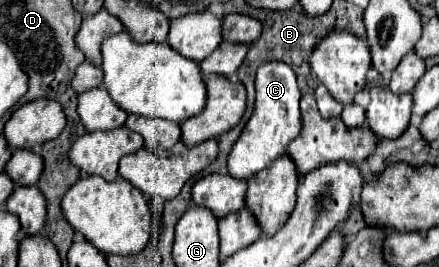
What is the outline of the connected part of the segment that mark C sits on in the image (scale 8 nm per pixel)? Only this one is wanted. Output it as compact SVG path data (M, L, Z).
M269 61L257 69L255 77L255 107L253 113L233 145L227 161L227 171L235 179L245 179L249 173L269 167L275 159L285 155L285 149L293 137L301 131L301 111L299 111L301 91L297 85L295 71L281 61Z

